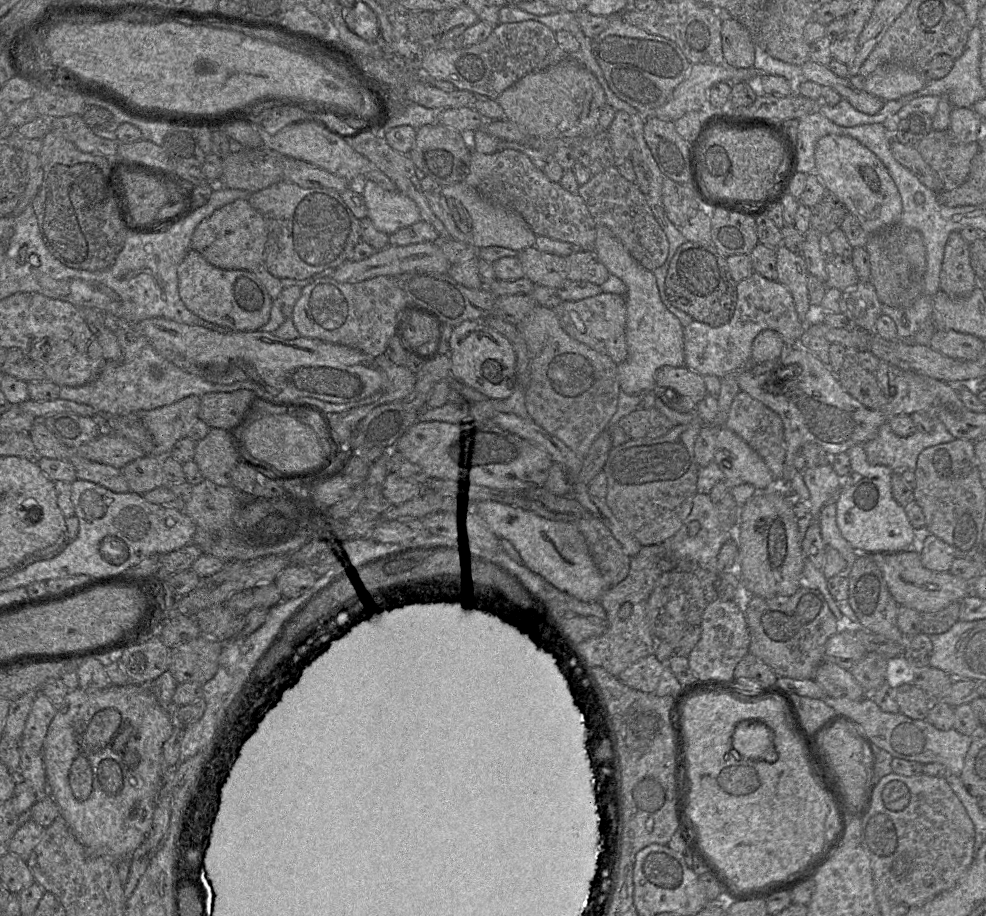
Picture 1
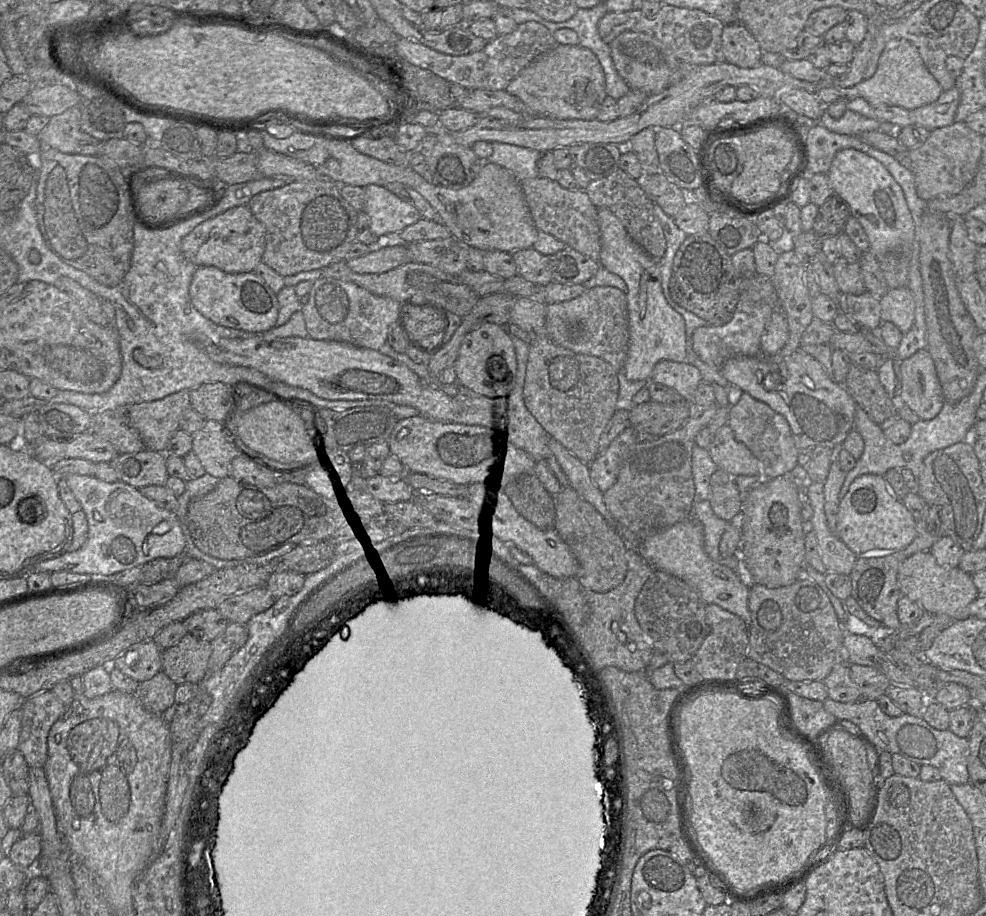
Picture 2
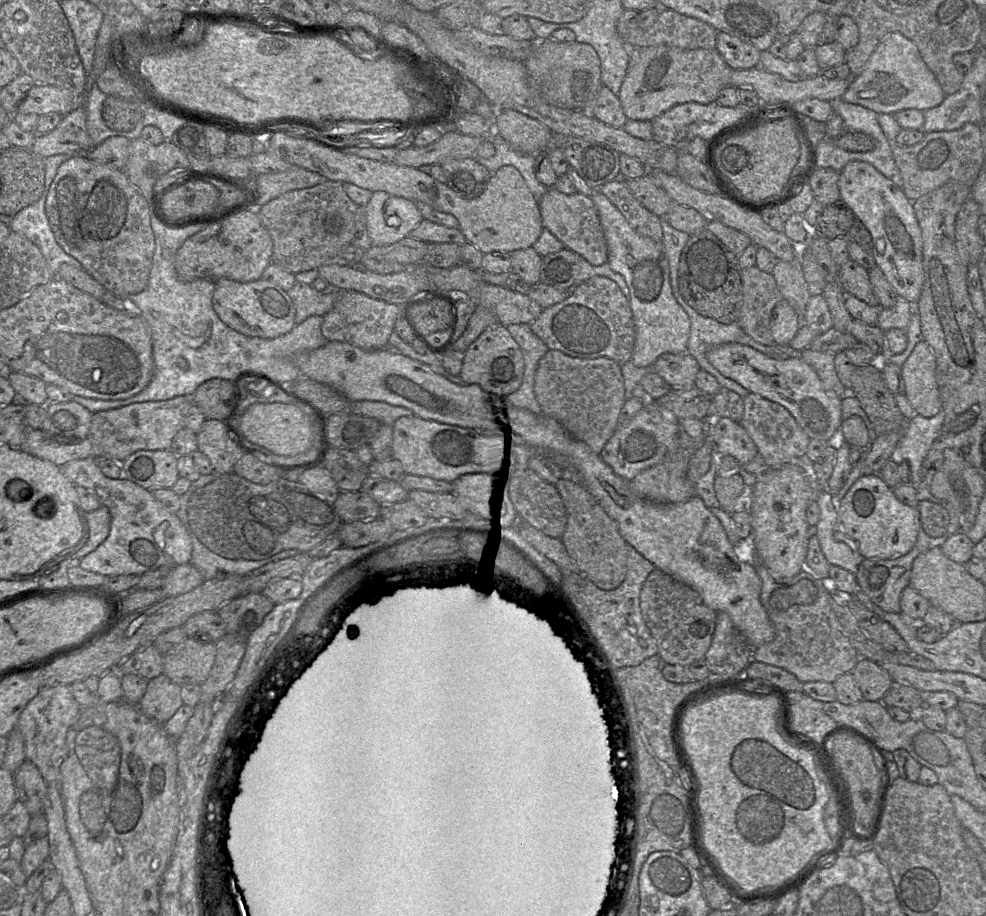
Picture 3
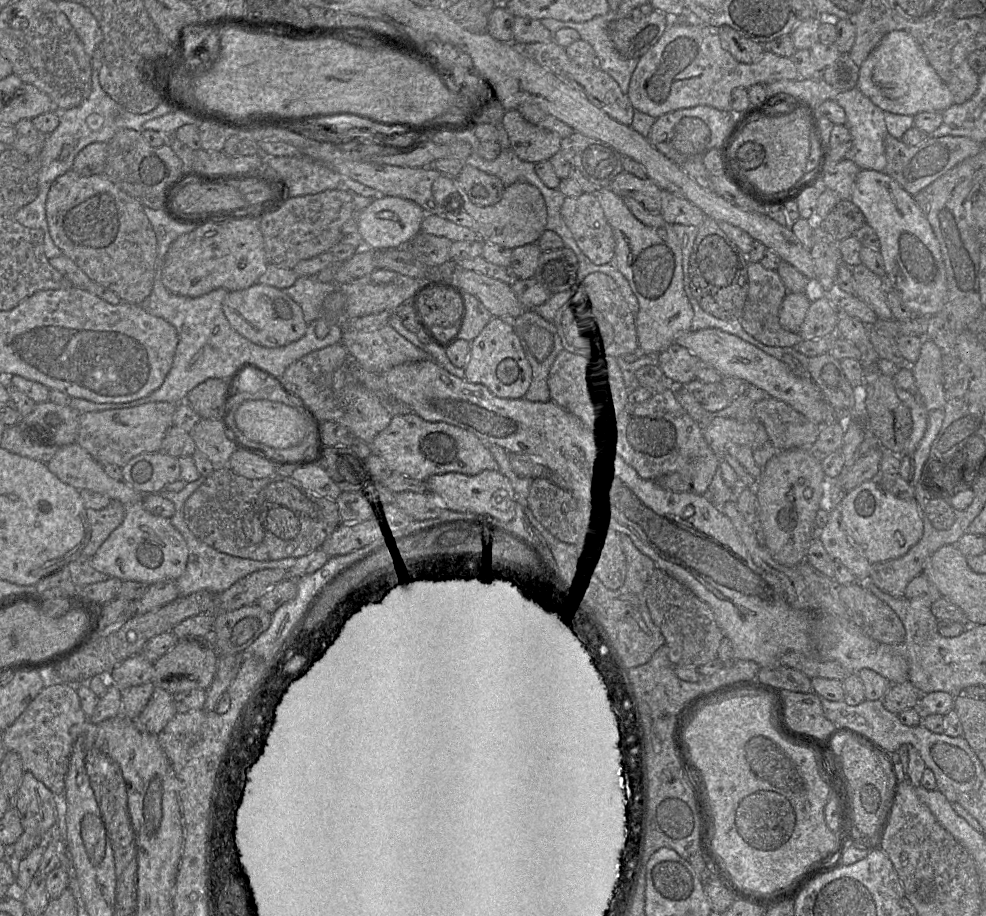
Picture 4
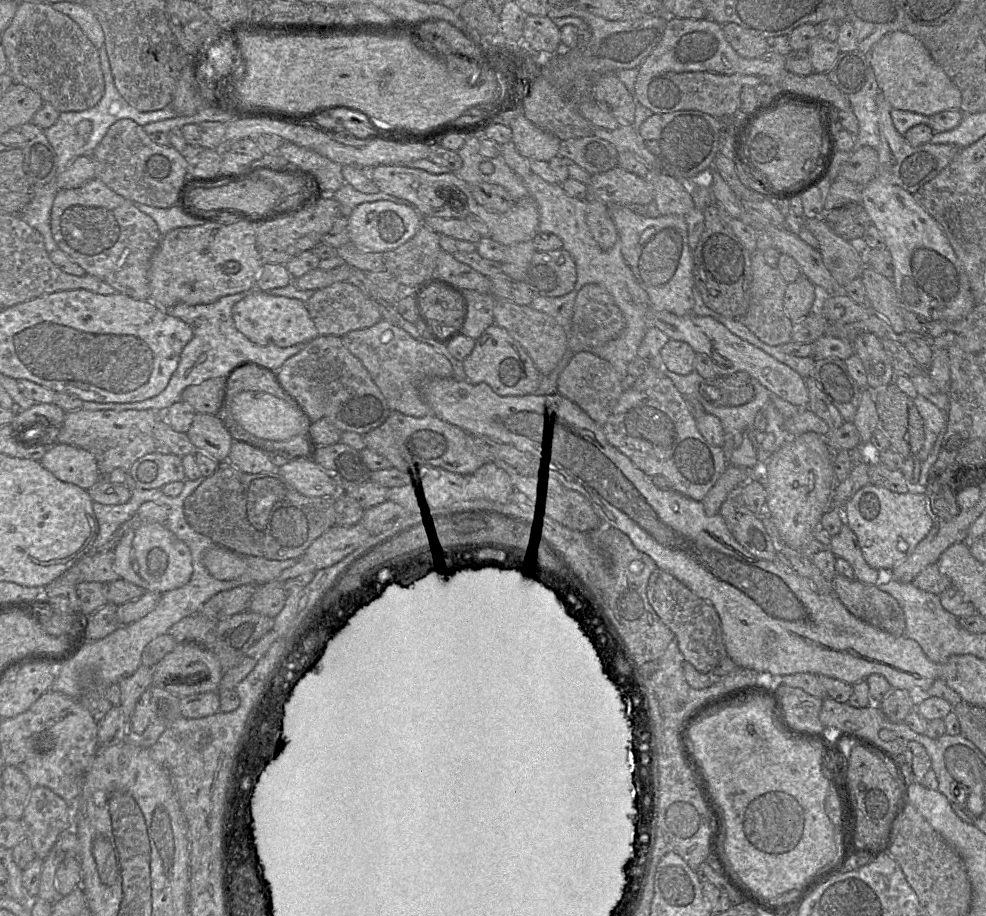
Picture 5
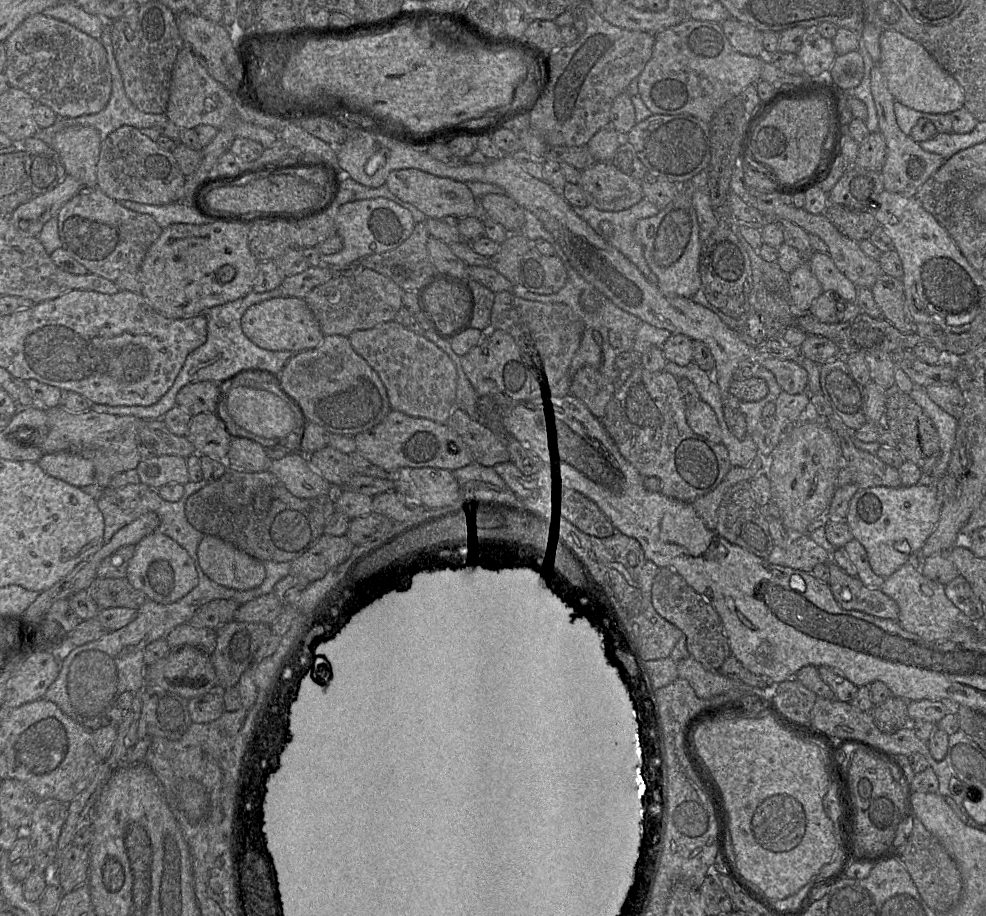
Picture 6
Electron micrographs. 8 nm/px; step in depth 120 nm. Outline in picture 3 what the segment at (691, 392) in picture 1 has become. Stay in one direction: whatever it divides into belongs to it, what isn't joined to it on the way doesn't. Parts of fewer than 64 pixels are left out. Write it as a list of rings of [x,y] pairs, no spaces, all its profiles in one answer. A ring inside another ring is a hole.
[[[687,352],[664,353],[654,362],[651,370],[656,372],[673,390],[690,390],[694,387],[700,370],[697,360]]]

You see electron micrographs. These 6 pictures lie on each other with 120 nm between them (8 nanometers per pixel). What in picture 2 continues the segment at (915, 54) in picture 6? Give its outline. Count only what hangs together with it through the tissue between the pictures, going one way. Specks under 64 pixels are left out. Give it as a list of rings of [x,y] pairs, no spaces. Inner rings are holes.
[[[894,39],[886,44],[879,57],[876,72],[871,78],[863,79],[850,88],[823,88],[816,95],[824,105],[863,98],[873,107],[887,104],[913,110],[933,103],[942,91],[939,82],[926,68],[917,48],[906,39]]]

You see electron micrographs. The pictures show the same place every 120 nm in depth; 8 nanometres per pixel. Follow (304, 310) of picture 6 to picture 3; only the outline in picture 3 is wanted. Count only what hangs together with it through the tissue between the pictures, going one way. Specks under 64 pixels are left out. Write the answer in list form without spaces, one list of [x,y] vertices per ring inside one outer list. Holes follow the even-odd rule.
[[[227,278],[216,280],[212,307],[226,326],[246,336],[272,339],[288,333],[296,326],[295,306],[286,291],[262,279],[250,282]]]

